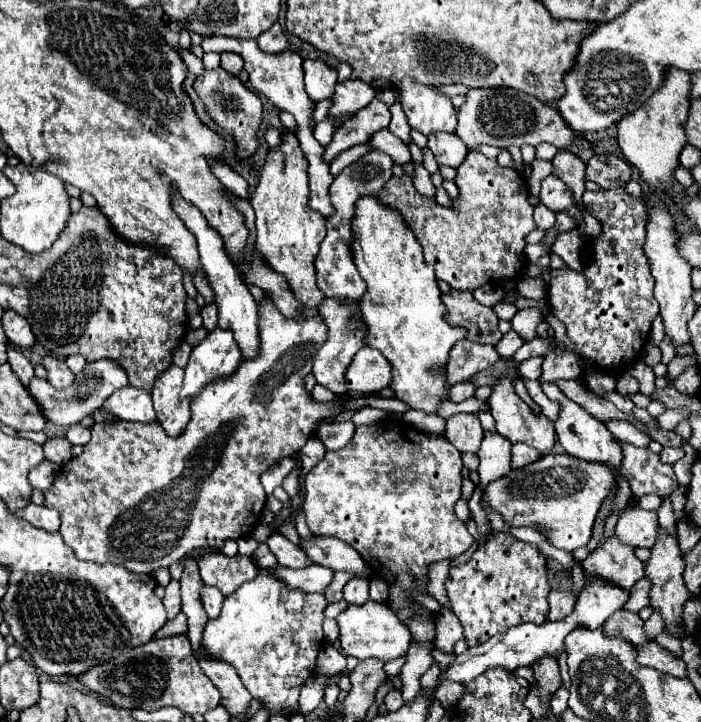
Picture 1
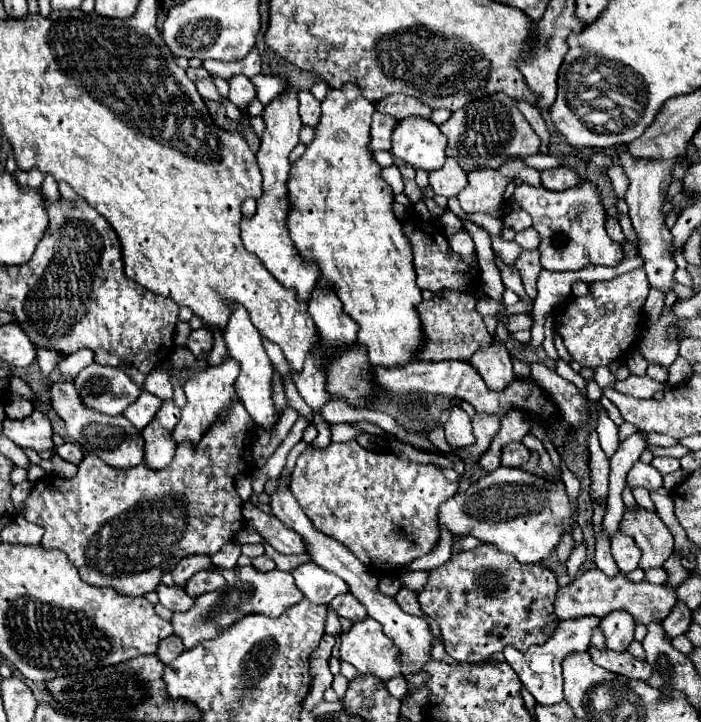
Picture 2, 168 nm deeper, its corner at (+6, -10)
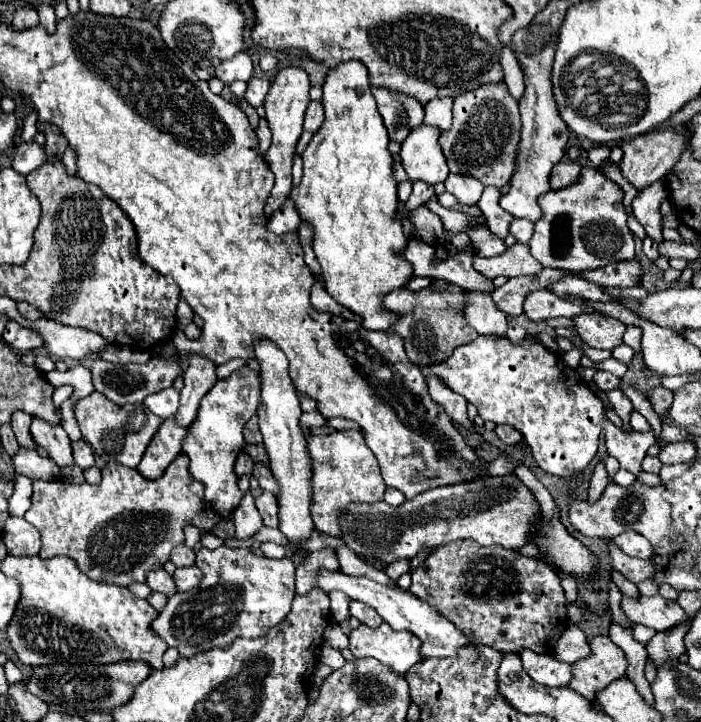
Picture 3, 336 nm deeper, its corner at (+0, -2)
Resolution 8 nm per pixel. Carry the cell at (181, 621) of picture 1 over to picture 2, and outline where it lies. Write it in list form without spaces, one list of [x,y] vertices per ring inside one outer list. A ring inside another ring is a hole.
[[[172,635],[172,637],[166,637],[166,639],[160,643],[156,655],[158,655],[158,659],[160,659],[164,665],[168,665],[168,663],[174,661],[182,651],[184,651],[184,645],[180,643],[178,637],[174,639],[174,635]]]

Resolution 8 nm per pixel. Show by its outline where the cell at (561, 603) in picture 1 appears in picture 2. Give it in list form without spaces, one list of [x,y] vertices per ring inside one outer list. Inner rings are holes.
[[[590,569],[578,579],[574,579],[570,585],[562,587],[556,595],[556,617],[558,619],[572,619],[572,617],[606,617],[612,611],[628,611],[636,623],[648,625],[648,623],[660,623],[668,617],[672,607],[676,605],[676,591],[668,589],[664,585],[652,585],[652,583],[630,583],[624,573],[616,577],[606,577],[600,569]]]

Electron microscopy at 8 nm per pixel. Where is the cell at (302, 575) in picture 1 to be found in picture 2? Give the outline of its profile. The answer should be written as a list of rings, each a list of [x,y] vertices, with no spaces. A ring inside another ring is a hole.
[[[208,567],[212,571],[220,571],[226,579],[224,589],[214,591],[214,593],[204,593],[200,597],[194,599],[194,605],[184,611],[184,613],[174,613],[172,615],[172,629],[174,635],[182,639],[184,649],[192,649],[196,647],[196,643],[200,643],[202,639],[216,639],[216,635],[220,635],[220,631],[224,631],[224,627],[230,627],[232,623],[240,621],[244,615],[268,615],[272,619],[280,617],[288,607],[292,607],[294,603],[302,601],[304,595],[298,591],[294,579],[290,573],[284,571],[256,571],[254,567],[232,567],[232,569],[224,569],[224,567]]]

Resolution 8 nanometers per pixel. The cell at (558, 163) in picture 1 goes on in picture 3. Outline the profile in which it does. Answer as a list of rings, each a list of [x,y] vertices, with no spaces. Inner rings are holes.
[[[556,163],[552,173],[550,173],[550,187],[552,189],[562,189],[578,181],[580,175],[580,165],[578,163]]]

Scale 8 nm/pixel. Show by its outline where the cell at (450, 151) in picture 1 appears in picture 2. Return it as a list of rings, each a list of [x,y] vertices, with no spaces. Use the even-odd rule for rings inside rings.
[[[452,157],[446,159],[444,167],[438,171],[430,173],[430,187],[434,189],[436,195],[444,195],[446,199],[458,197],[458,193],[468,185],[468,179],[464,171],[460,169],[458,161]]]

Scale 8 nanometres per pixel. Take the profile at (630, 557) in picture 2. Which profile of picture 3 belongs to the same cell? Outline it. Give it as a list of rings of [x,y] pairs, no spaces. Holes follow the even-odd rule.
[[[624,531],[624,533],[616,535],[614,541],[616,541],[616,545],[618,545],[626,555],[630,555],[630,557],[648,559],[648,557],[652,557],[652,553],[654,553],[650,541],[648,541],[646,537],[642,537],[640,533],[636,533],[636,531]]]

